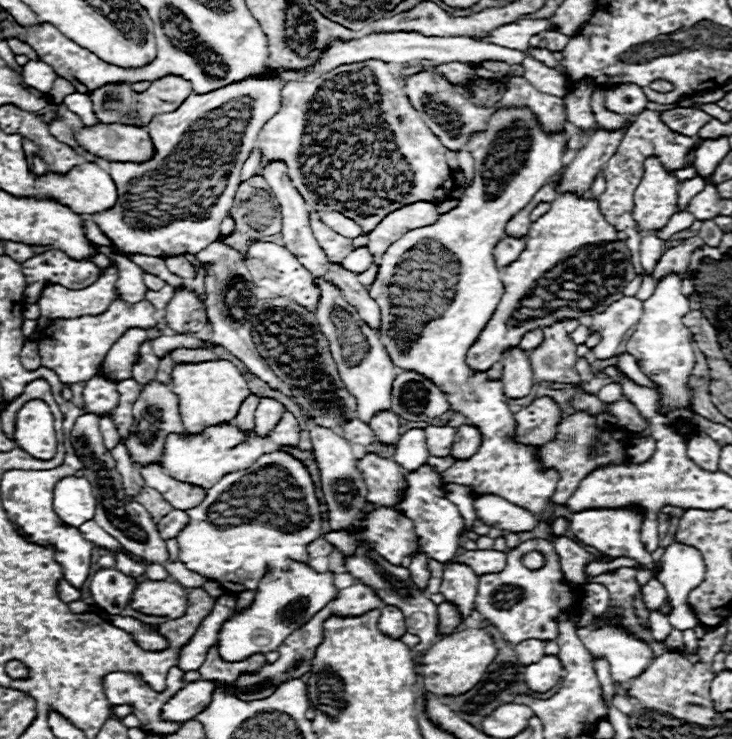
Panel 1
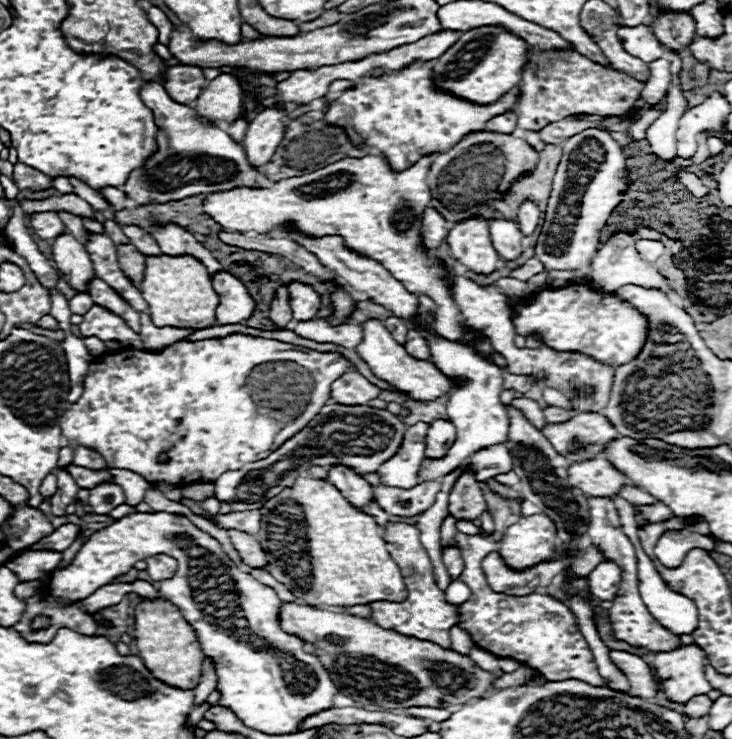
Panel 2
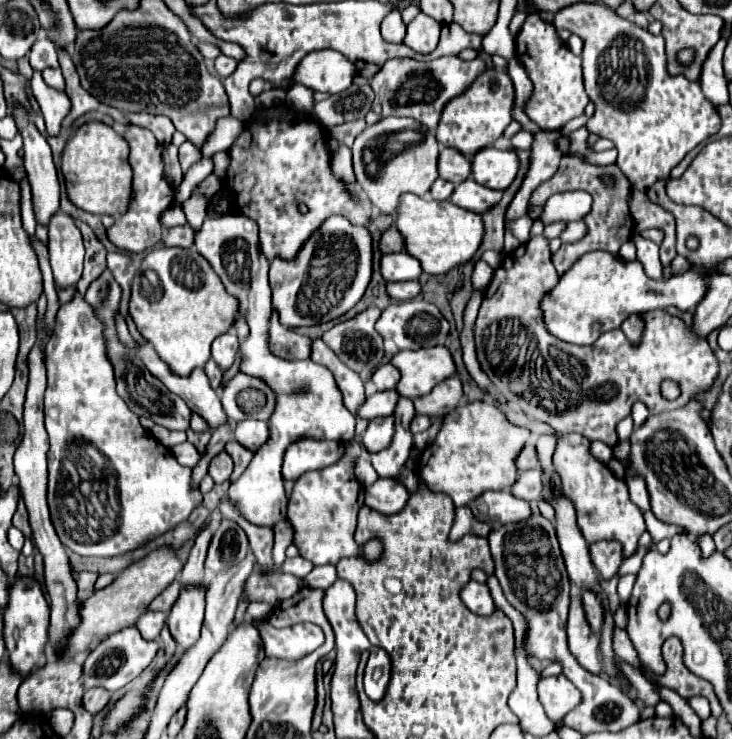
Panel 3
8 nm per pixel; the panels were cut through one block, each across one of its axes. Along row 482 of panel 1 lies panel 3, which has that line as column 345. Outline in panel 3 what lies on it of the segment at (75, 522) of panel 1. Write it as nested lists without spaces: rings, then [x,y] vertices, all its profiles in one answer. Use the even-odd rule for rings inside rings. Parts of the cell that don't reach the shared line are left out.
[[[336,50],[310,52],[292,74],[292,82],[302,84],[314,92],[338,94],[352,86],[358,76],[356,66]]]

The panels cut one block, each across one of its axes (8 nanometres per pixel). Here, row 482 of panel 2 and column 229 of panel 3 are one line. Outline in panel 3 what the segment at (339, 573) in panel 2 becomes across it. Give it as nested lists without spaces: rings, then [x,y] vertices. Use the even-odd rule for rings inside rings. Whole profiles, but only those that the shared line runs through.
[[[154,248],[142,260],[134,280],[130,314],[142,336],[156,348],[158,356],[180,376],[210,360],[210,344],[220,334],[232,330],[238,318],[238,302],[230,296],[196,248]]]

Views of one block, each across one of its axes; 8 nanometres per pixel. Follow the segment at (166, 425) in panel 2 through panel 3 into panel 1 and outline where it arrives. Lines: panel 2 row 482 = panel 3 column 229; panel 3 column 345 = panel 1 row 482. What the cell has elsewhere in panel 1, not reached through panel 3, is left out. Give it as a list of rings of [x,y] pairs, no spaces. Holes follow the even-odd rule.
[[[218,424],[214,428],[206,428],[198,434],[168,436],[166,444],[164,444],[164,454],[162,454],[162,466],[170,478],[208,490],[224,474],[248,468],[250,464],[254,464],[254,460],[258,456],[268,454],[274,448],[276,446],[268,436],[262,438],[256,432],[242,432],[234,424]]]

